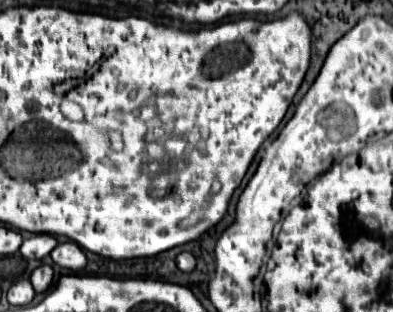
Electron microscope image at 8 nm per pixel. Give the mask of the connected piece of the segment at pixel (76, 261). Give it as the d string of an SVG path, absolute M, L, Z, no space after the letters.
M72 241L60 243L50 253L50 257L52 257L52 261L56 265L60 265L64 269L70 269L70 271L80 271L80 269L86 267L86 255L84 255L84 251L76 243L72 243Z

